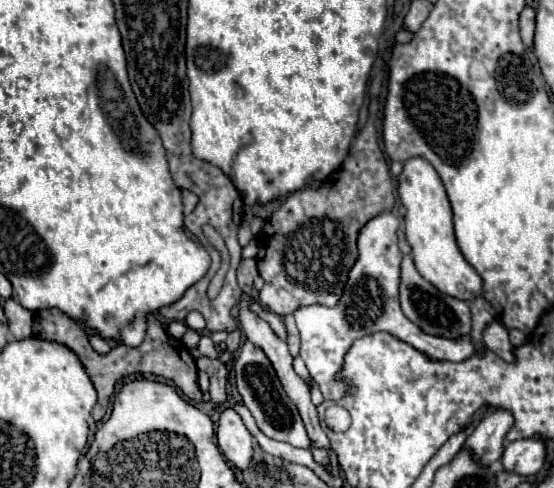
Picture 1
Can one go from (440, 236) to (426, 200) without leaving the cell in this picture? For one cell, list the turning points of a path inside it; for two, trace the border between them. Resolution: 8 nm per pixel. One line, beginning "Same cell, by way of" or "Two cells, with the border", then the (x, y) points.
Same cell, by way of (434, 220)

